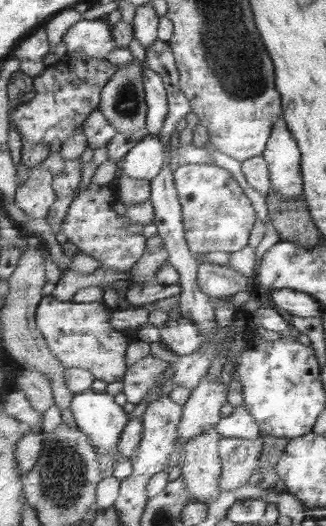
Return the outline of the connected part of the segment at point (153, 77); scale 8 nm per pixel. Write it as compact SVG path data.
M148 66L144 67L145 89L147 92L147 104L149 107L147 119L147 132L150 135L159 136L163 131L164 121L168 119L169 98L167 88L158 72L154 72Z

